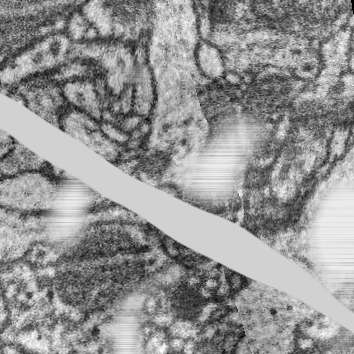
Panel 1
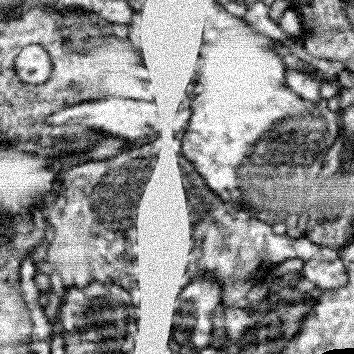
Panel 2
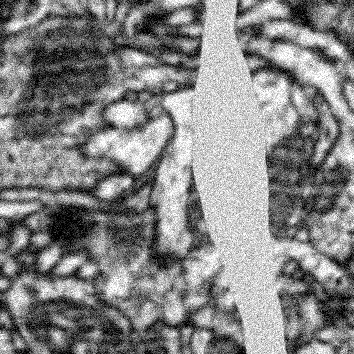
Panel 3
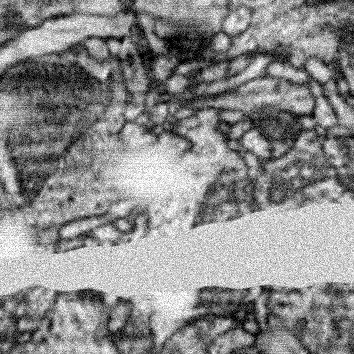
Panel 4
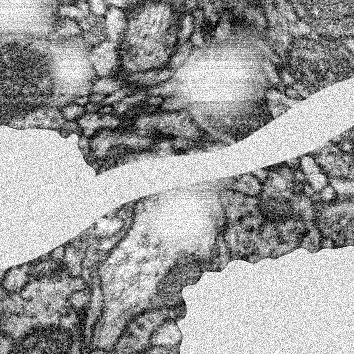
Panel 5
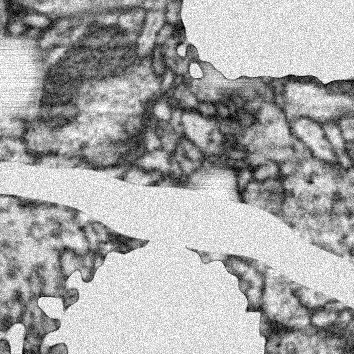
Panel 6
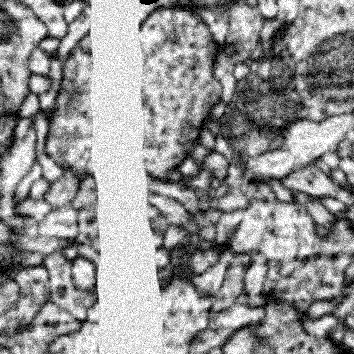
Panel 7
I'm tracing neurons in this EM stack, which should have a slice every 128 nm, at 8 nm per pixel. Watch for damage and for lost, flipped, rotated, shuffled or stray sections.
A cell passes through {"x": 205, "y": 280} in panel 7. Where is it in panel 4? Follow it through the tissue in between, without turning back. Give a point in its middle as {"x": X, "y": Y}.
{"x": 299, "y": 192}

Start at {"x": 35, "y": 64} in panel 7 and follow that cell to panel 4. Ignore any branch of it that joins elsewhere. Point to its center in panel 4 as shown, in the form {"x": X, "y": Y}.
{"x": 97, "y": 48}

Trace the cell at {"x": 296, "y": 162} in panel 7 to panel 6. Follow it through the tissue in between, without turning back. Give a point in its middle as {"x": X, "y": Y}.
{"x": 271, "y": 137}

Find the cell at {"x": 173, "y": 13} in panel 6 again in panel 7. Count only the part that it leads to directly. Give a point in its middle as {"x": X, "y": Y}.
{"x": 39, "y": 86}

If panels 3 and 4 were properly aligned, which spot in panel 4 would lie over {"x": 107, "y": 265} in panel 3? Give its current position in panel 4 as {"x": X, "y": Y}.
{"x": 120, "y": 323}

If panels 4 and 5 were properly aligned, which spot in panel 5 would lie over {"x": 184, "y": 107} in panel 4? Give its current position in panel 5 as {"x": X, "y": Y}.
{"x": 136, "y": 97}

